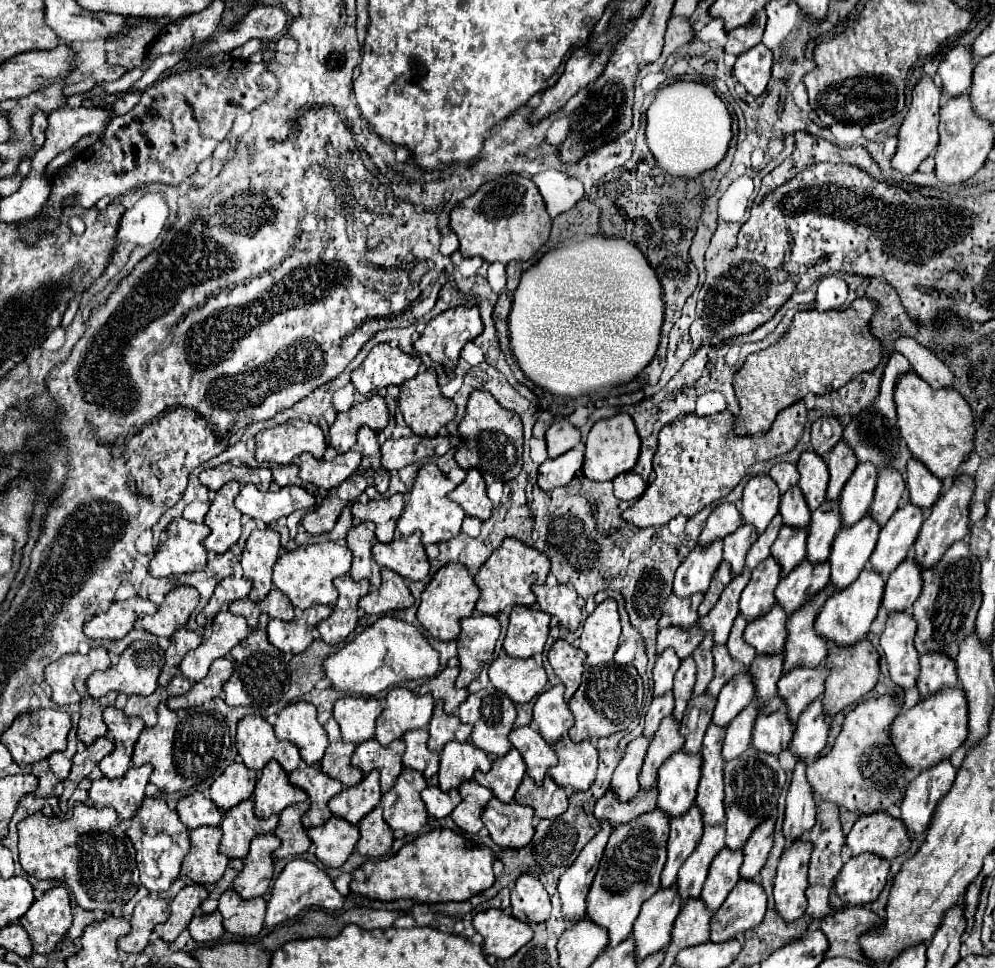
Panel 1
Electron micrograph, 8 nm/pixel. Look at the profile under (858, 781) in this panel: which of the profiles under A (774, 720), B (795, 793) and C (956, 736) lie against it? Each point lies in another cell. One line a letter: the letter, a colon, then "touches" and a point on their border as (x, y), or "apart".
A: apart
B: touches (809, 782)
C: touches (892, 741)

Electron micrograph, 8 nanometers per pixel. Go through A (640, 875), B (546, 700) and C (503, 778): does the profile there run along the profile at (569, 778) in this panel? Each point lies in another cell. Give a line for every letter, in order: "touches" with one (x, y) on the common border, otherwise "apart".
A: apart
B: touches (559, 738)
C: apart

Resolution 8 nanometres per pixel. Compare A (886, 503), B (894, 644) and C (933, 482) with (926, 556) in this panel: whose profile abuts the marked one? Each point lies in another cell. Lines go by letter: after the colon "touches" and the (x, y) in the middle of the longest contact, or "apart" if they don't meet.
A: apart
B: apart
C: touches (934, 502)

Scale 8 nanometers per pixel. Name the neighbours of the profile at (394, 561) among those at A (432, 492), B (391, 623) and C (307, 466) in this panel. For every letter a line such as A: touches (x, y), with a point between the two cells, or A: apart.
A: touches (412, 533)
B: apart
C: apart

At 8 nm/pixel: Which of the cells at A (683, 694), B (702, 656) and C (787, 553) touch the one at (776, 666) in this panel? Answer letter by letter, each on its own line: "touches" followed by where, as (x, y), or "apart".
A: apart
B: apart
C: apart

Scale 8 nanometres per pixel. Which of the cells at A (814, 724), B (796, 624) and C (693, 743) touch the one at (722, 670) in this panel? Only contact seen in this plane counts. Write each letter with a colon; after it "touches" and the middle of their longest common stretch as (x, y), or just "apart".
A: apart
B: apart
C: touches (710, 694)

